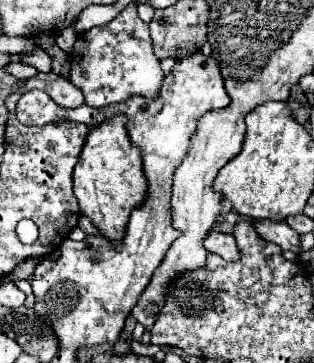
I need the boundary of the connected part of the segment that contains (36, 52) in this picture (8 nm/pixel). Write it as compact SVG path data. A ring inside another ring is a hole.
M33 49L33 51L25 51L19 55L23 63L29 63L29 65L35 65L39 71L49 71L51 67L51 57L41 51L41 49Z

